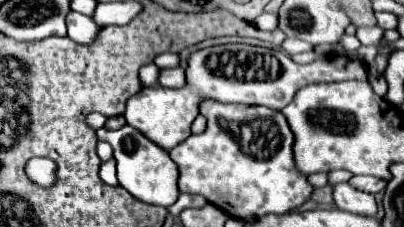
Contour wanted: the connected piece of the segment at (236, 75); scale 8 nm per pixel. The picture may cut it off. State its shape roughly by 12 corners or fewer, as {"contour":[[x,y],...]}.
{"contour":[[220,44],[190,54],[186,86],[142,88],[124,118],[164,150],[202,100],[282,110],[316,82],[368,80],[346,56]]}

